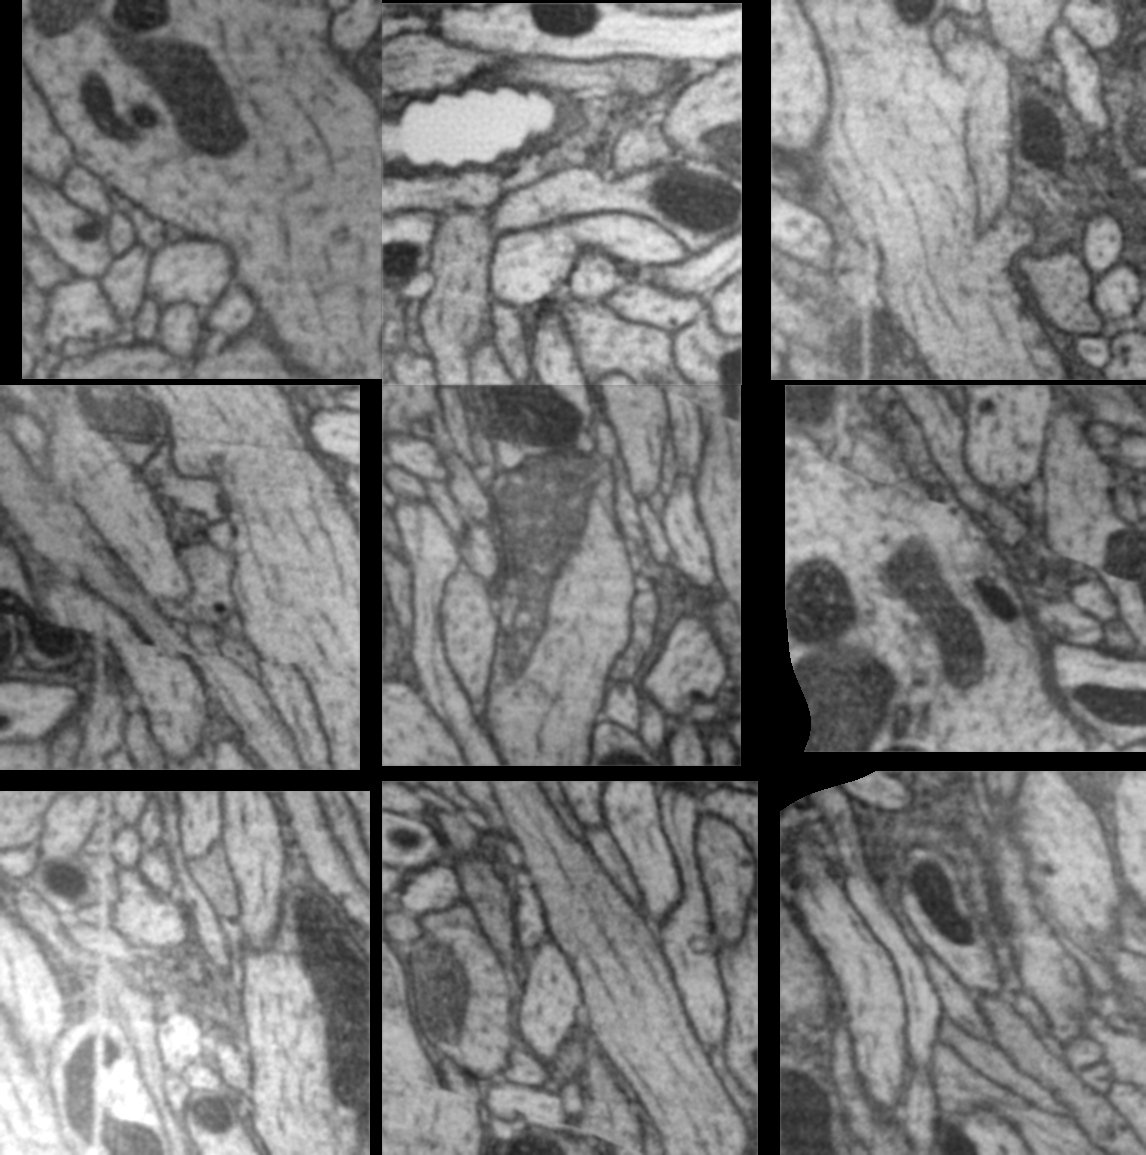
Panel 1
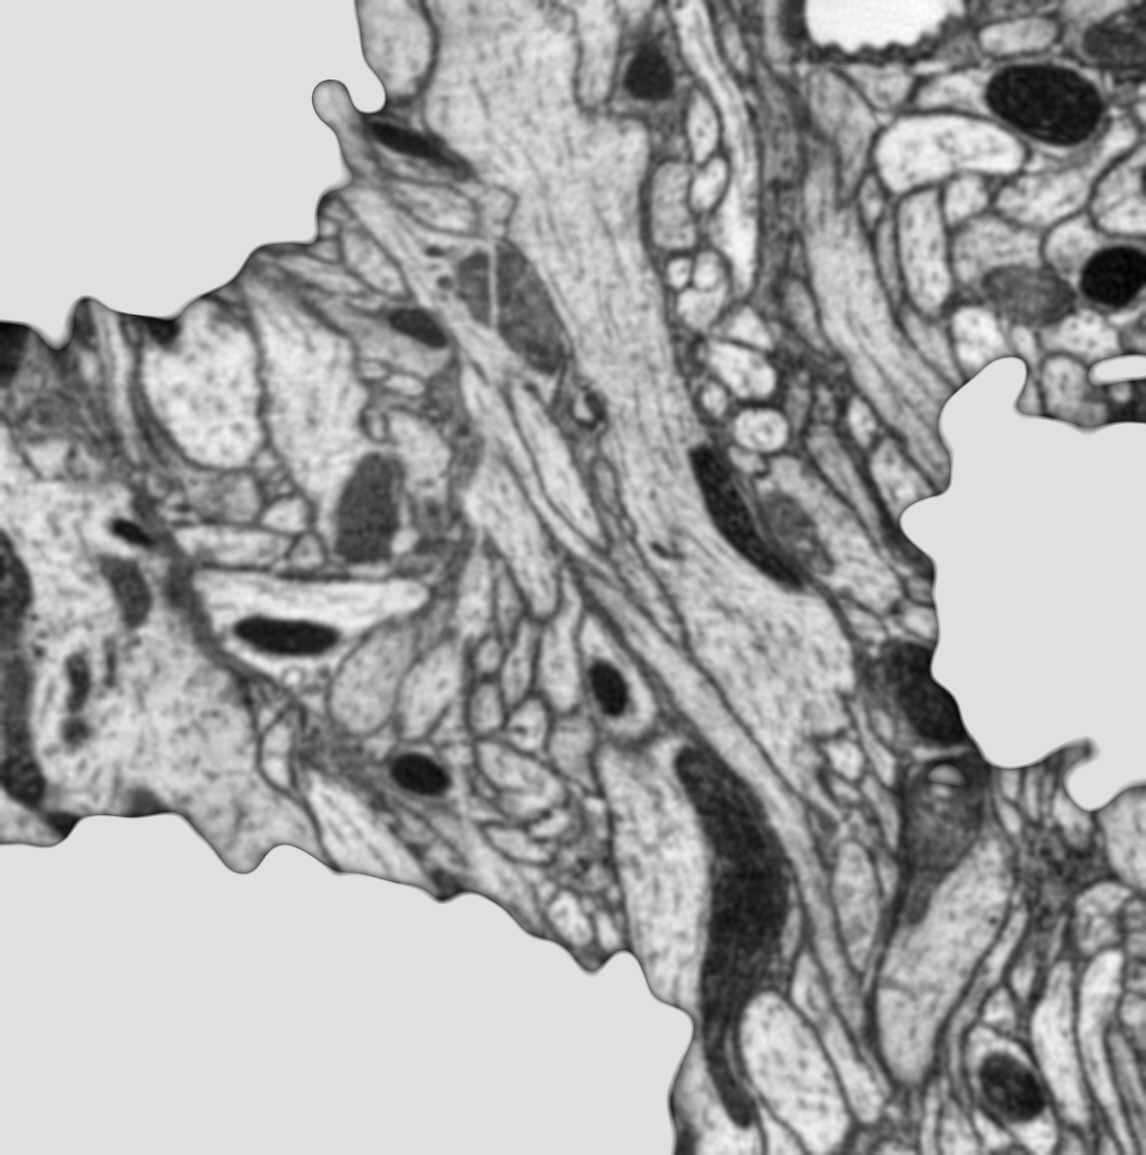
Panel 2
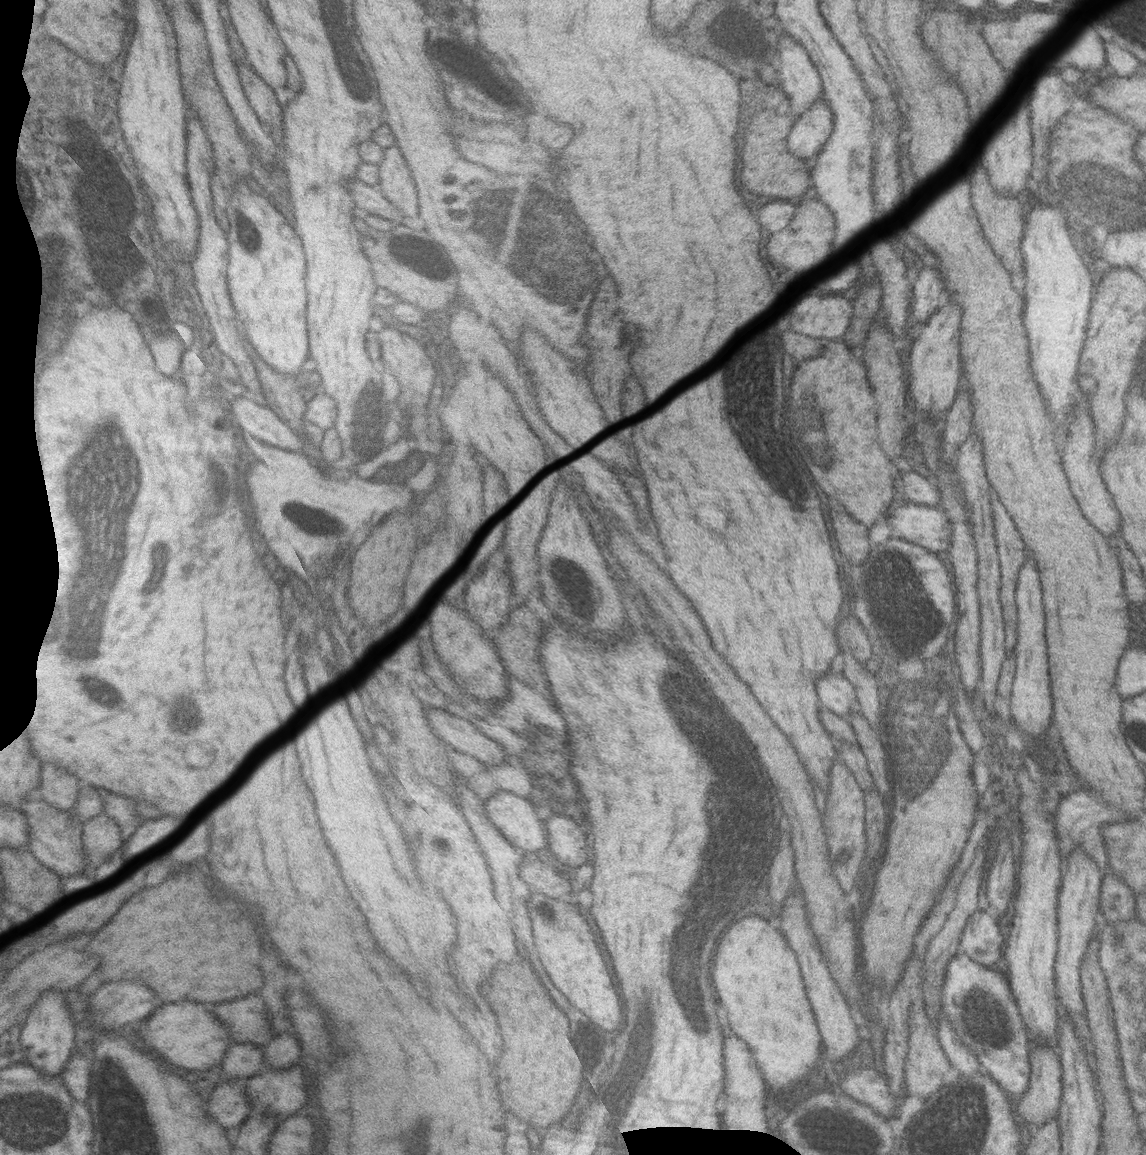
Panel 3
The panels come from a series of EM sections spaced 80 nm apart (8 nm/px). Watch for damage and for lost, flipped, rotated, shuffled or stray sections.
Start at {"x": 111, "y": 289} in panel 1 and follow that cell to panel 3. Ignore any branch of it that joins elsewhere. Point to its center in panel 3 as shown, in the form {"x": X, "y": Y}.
{"x": 100, "y": 836}

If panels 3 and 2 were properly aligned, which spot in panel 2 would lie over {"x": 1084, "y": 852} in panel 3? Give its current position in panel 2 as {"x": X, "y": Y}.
{"x": 1115, "y": 928}

